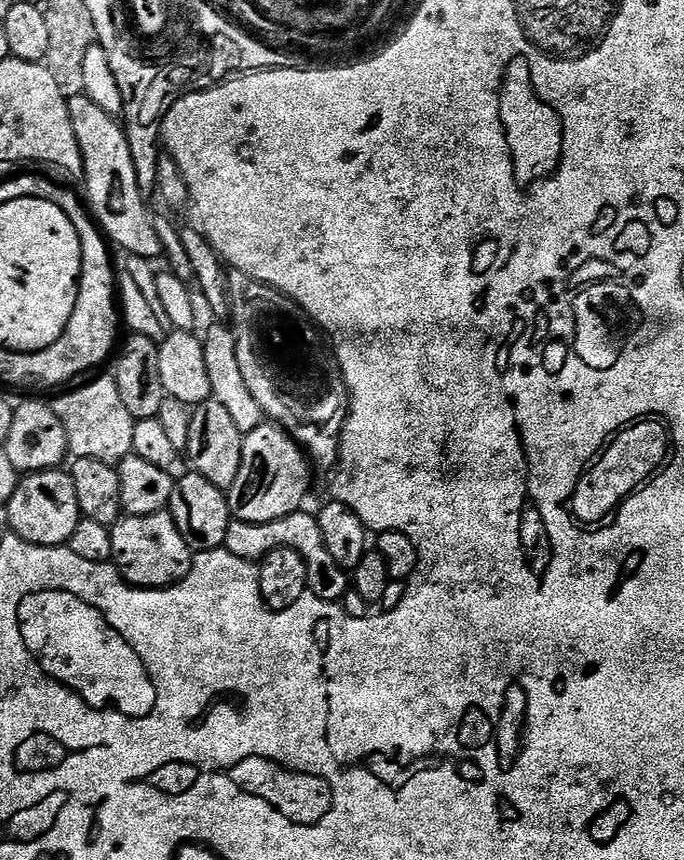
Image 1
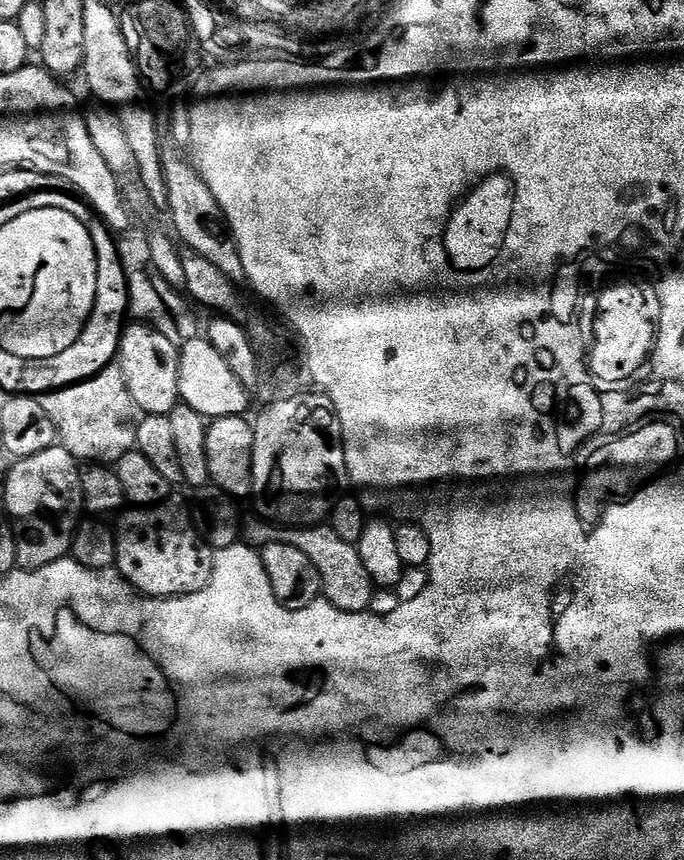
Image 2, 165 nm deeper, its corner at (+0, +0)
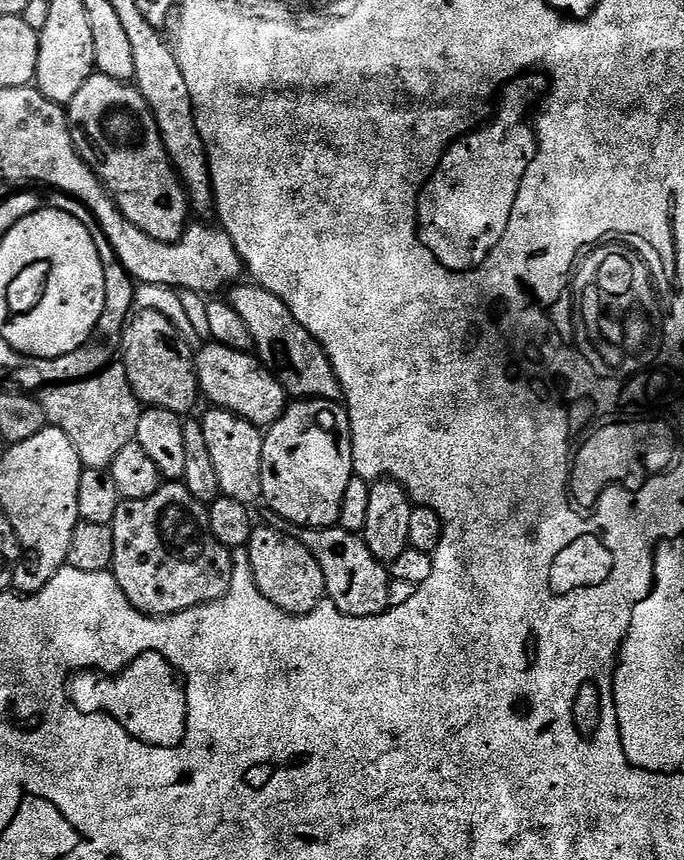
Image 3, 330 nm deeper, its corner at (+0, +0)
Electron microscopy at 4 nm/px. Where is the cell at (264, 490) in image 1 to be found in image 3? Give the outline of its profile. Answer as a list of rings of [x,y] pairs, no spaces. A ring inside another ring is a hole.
[[[297,399],[289,403],[284,409],[284,413],[272,423],[264,436],[264,449],[262,450],[262,466],[260,467],[260,495],[263,503],[268,503],[267,507],[276,512],[284,520],[289,520],[291,524],[299,524],[301,528],[330,528],[340,523],[340,511],[342,510],[342,494],[346,494],[346,486],[354,479],[352,470],[352,431],[350,430],[350,418],[347,407],[343,403],[335,400],[305,400]]]

